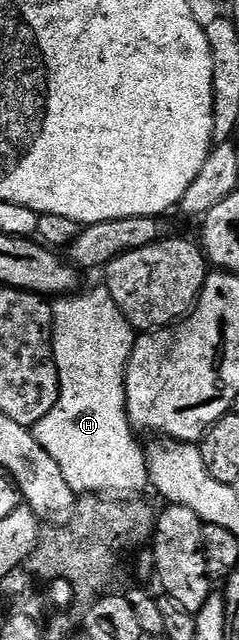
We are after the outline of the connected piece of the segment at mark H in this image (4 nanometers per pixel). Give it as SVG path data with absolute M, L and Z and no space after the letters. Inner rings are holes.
M98 286L91 292L81 292L62 294L53 301L58 401L32 431L40 446L52 454L56 466L60 466L68 486L72 486L76 494L142 494L150 482L146 453L143 445L138 445L134 438L136 434L126 413L126 367L134 349L136 330L126 321L106 287Z

